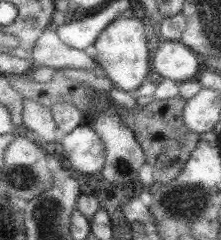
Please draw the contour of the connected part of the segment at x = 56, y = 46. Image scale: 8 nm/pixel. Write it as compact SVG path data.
M51 24L51 27L43 33L39 39L39 44L35 47L33 59L36 64L45 68L79 68L94 72L97 70L97 60L87 55L85 51L71 48L65 44L57 34L57 24Z

